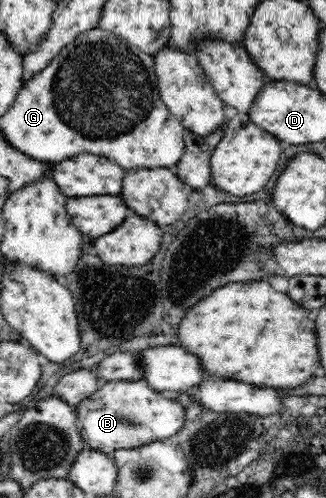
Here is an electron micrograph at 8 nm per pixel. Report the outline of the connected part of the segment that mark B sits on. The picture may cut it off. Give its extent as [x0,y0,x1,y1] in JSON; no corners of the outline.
[74,379,186,457]

